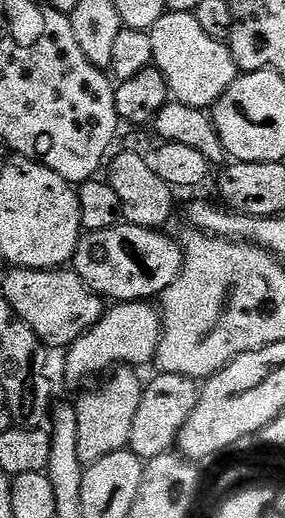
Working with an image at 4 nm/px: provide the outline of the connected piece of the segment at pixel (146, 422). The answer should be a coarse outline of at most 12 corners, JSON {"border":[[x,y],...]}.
{"border":[[167,372],[142,389],[129,451],[171,451],[199,381]]}

